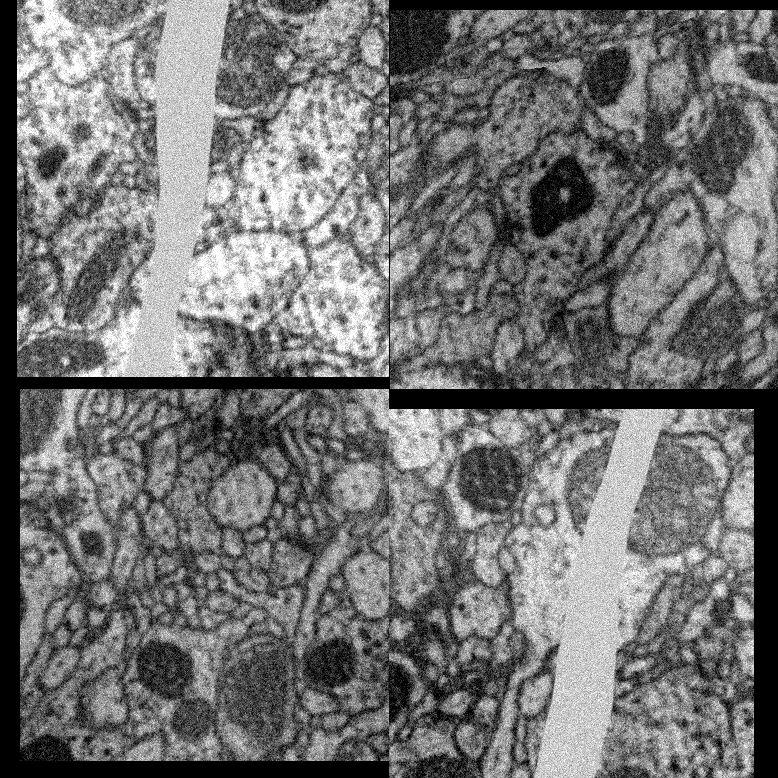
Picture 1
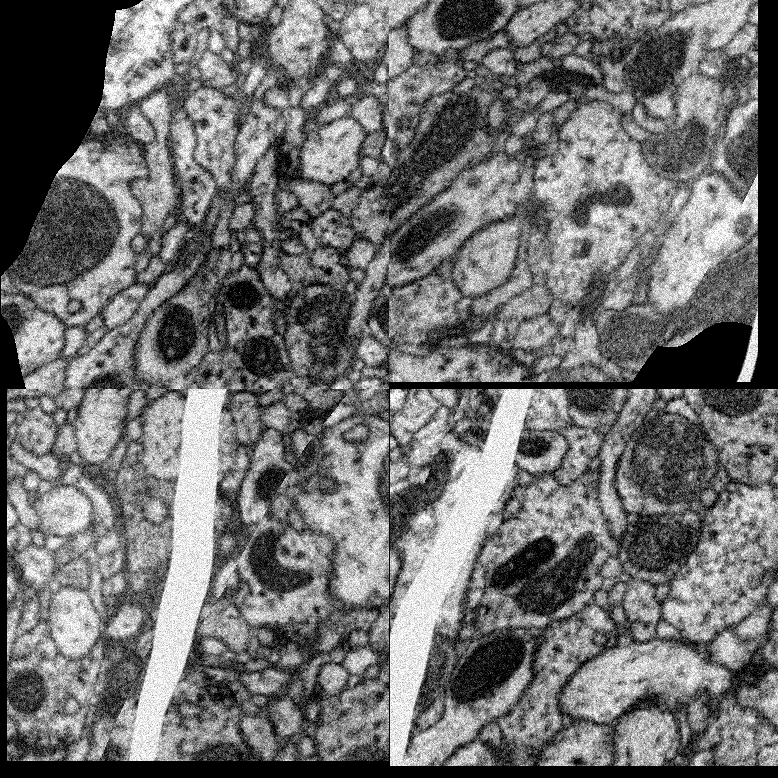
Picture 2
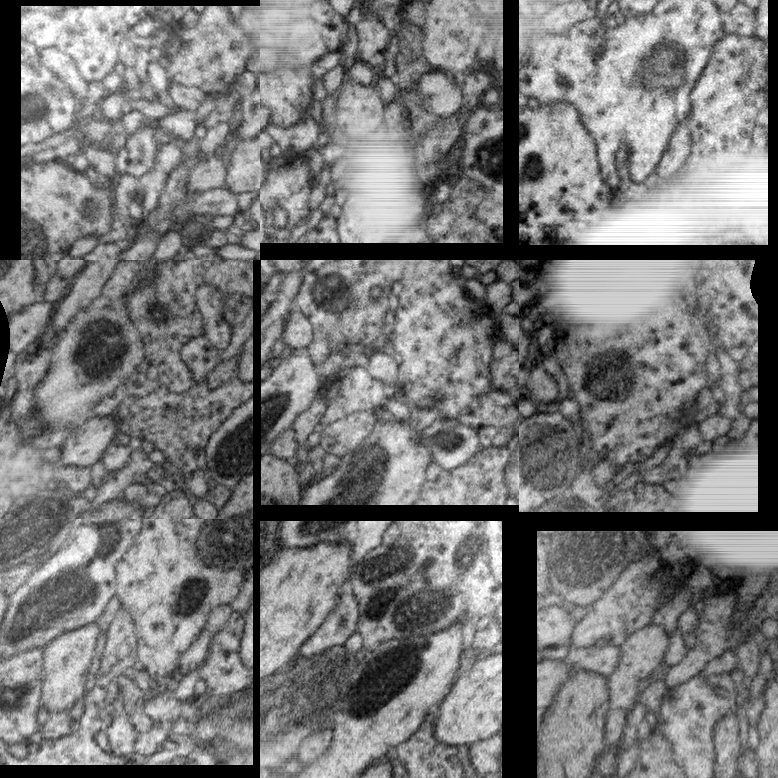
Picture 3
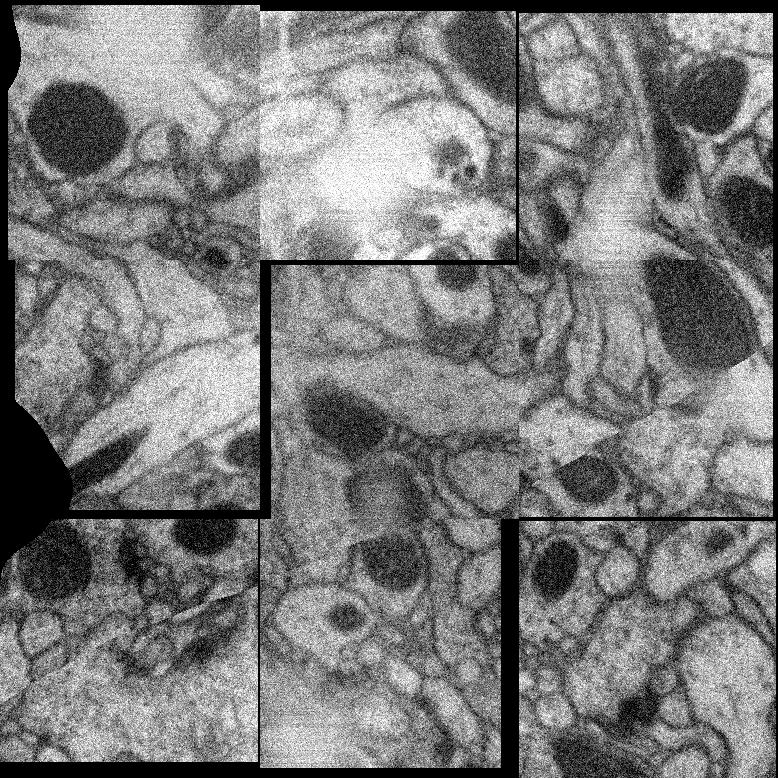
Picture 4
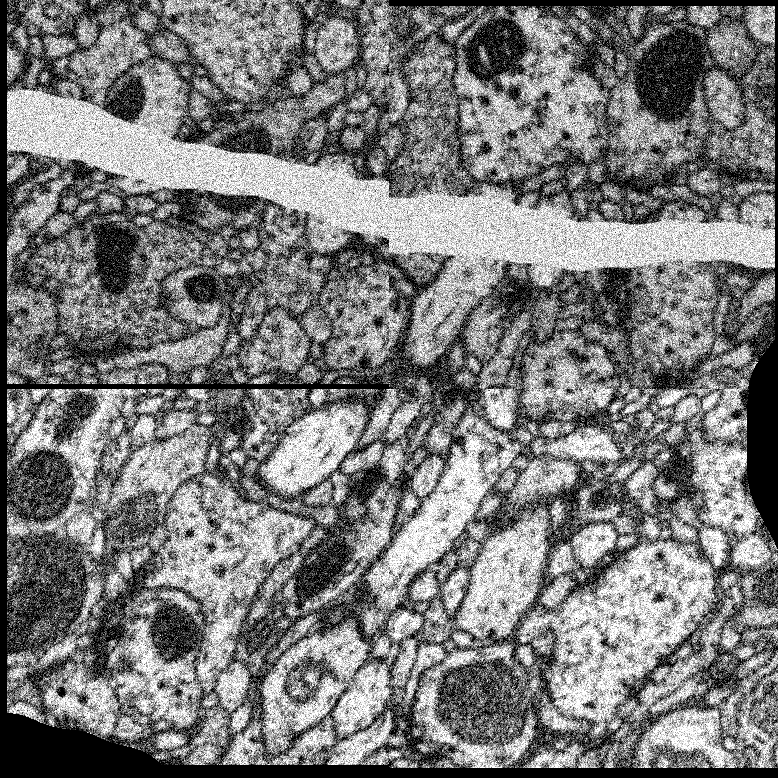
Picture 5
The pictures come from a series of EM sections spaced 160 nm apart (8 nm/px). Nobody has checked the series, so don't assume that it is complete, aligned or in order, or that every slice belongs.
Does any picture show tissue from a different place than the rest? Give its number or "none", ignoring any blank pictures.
4

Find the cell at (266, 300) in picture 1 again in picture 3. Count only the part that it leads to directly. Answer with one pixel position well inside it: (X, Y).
(476, 707)

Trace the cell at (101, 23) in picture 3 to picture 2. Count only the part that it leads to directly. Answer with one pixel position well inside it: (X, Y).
(209, 12)

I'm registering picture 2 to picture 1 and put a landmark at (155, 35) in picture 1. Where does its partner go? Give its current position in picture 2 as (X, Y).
(644, 441)

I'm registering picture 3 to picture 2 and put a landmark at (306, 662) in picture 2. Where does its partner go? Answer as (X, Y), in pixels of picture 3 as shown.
(540, 269)

